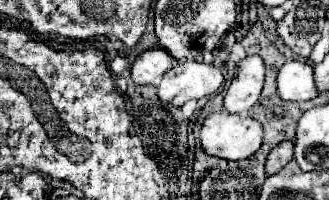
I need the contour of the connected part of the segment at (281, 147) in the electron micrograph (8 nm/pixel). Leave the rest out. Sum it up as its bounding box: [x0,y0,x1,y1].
[266,142,294,174]

